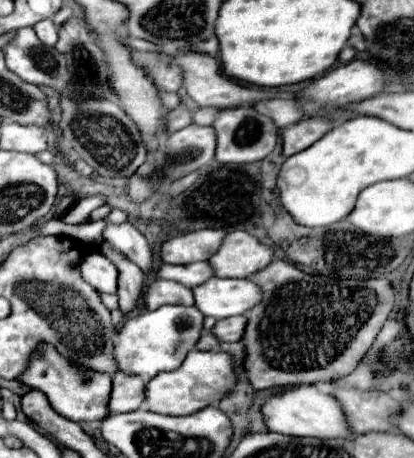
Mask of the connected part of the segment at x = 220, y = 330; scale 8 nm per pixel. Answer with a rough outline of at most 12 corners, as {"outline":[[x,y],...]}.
{"outline":[[246,317],[220,319],[212,331],[222,341],[240,341]]}

